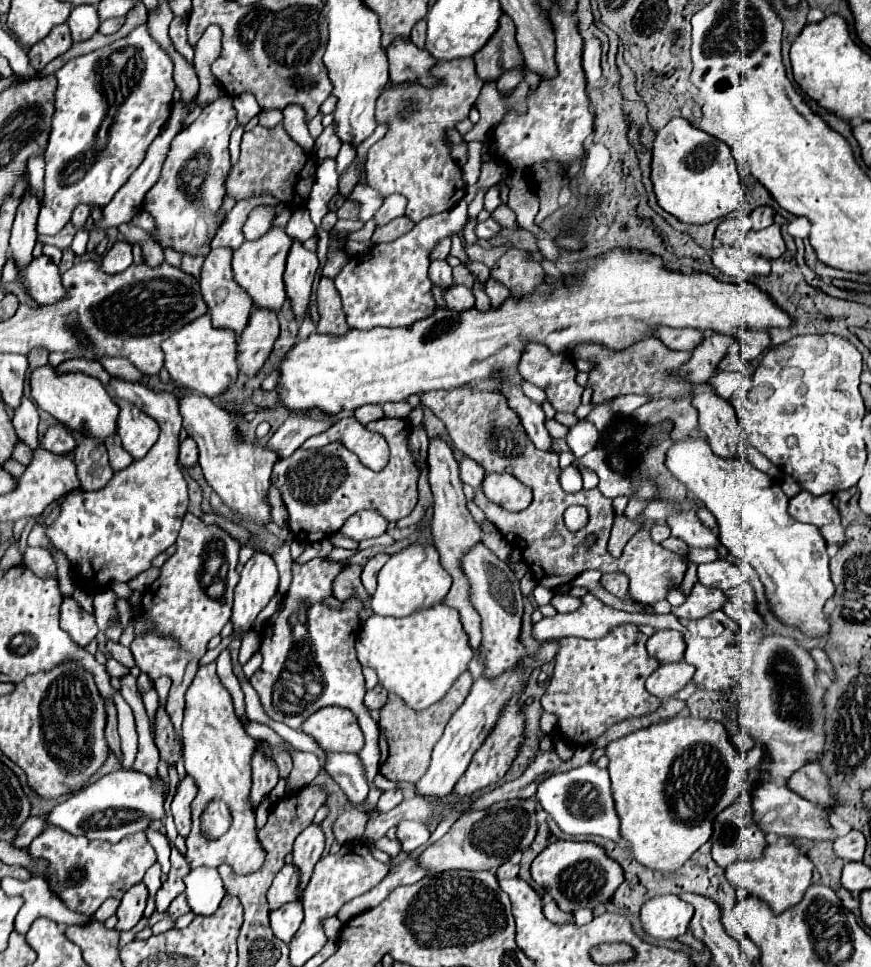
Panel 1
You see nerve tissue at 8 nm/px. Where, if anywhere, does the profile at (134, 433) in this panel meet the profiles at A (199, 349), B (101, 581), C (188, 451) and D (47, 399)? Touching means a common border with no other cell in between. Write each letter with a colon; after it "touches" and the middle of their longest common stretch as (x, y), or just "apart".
A: apart
B: touches (149, 416)
C: apart
D: touches (118, 414)

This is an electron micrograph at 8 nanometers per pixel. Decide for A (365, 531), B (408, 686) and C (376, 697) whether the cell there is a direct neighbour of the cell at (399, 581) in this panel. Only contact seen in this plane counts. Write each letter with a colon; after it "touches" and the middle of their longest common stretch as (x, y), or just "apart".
A: apart
B: touches (408, 614)
C: apart

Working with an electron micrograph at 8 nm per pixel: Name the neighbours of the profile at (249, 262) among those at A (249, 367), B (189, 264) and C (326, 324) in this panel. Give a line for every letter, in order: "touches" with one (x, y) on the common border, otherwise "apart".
A: touches (266, 308)
B: apart
C: apart

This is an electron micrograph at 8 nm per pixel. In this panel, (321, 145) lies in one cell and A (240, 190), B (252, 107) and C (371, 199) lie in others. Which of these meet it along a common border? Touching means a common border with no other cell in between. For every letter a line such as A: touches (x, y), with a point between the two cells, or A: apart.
A: touches (314, 157)
B: apart
C: apart

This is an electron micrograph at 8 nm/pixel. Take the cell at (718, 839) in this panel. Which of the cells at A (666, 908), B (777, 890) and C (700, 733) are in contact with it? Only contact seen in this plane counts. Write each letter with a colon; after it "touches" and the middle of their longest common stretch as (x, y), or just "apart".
A: apart
B: touches (749, 858)
C: touches (718, 814)

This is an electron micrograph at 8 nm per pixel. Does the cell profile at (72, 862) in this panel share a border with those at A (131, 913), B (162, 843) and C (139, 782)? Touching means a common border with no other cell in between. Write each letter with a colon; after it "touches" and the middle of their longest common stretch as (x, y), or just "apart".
A: touches (130, 888)
B: touches (151, 845)
C: touches (83, 834)

